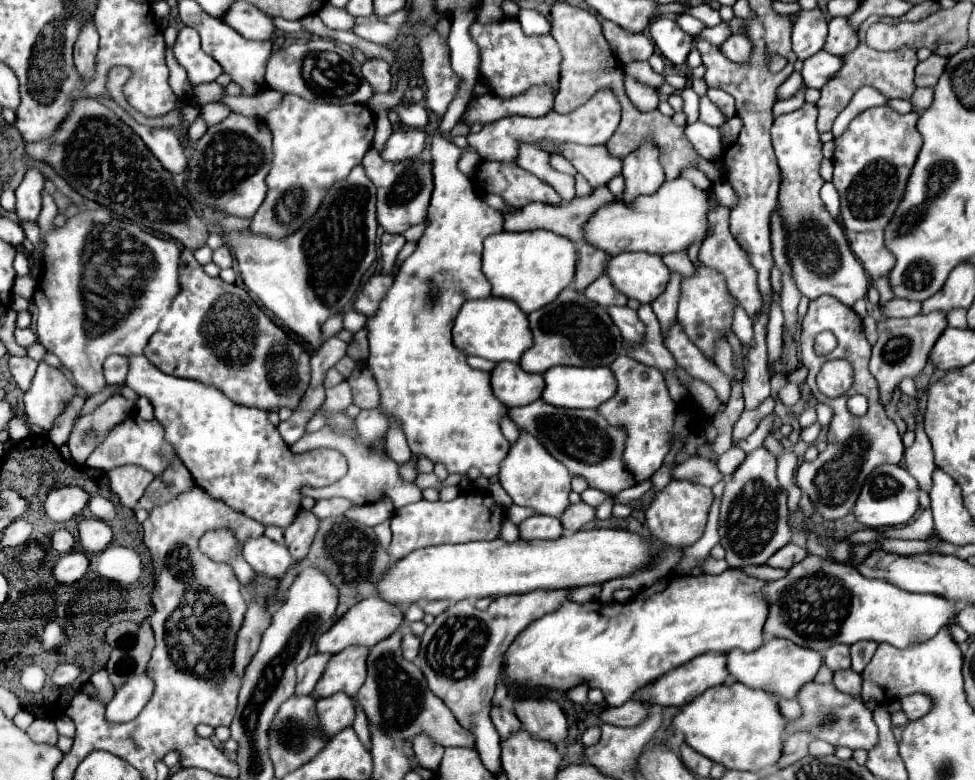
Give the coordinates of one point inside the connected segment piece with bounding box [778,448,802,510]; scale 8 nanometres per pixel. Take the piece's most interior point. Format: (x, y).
(787, 461)

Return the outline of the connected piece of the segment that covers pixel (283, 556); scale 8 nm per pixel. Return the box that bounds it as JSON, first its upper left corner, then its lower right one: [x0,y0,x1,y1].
[242,536,292,578]

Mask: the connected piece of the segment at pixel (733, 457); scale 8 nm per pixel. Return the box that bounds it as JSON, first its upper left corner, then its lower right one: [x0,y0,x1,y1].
[718,446,746,480]

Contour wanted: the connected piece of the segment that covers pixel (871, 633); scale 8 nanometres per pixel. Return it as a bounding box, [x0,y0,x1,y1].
[762,556,956,652]

